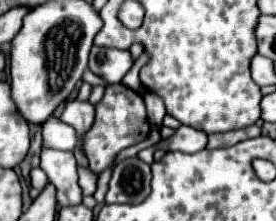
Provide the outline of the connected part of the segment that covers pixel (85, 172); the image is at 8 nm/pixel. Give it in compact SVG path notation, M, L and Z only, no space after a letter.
M78 166L78 183L82 189L82 194L93 195L97 187L98 175L89 168Z

